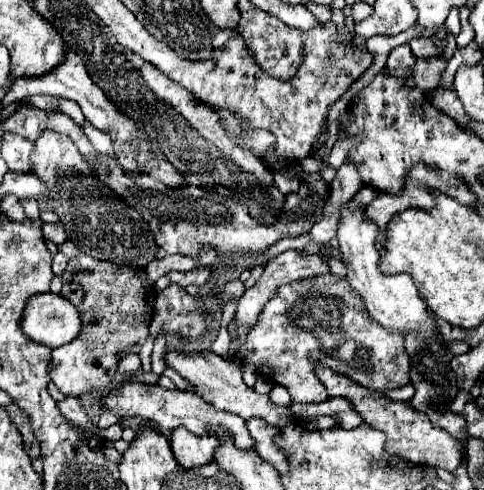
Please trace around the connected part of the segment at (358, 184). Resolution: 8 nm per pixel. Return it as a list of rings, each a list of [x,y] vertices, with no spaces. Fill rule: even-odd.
[[[349,159],[337,169],[337,175],[333,179],[333,189],[331,189],[331,199],[325,205],[327,215],[315,225],[315,227],[337,227],[339,225],[339,213],[341,207],[365,187],[363,179],[359,179],[359,171],[355,169],[355,163]]]

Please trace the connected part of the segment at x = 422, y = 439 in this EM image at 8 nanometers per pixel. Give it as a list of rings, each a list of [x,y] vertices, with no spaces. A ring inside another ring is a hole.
[[[315,365],[315,373],[321,379],[321,383],[327,387],[329,395],[349,399],[353,403],[355,411],[359,415],[363,415],[363,421],[367,425],[371,425],[373,429],[379,429],[387,435],[387,451],[389,453],[395,453],[395,455],[403,457],[405,461],[427,463],[431,467],[439,467],[439,469],[445,469],[445,471],[451,471],[451,473],[455,473],[457,467],[463,465],[467,443],[451,437],[445,429],[435,427],[425,413],[415,411],[409,403],[393,403],[393,401],[381,397],[377,391],[369,391],[369,389],[357,385],[355,381],[351,381],[349,377],[333,373],[327,367]]]

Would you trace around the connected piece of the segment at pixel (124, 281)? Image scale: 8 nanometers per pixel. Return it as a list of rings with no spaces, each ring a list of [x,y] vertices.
[[[85,253],[67,263],[61,295],[81,313],[83,331],[79,339],[57,347],[51,355],[49,377],[65,397],[85,397],[105,391],[119,361],[129,353],[139,353],[147,339],[147,323],[153,315],[155,287],[149,283],[145,269],[99,261]]]

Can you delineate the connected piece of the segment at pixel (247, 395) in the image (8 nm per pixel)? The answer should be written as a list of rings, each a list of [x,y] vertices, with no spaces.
[[[165,351],[165,361],[169,367],[173,367],[183,379],[187,379],[197,393],[207,401],[213,403],[213,407],[221,409],[221,411],[229,411],[235,413],[243,419],[253,419],[259,417],[263,421],[267,421],[273,427],[287,427],[287,423],[295,421],[295,415],[291,415],[291,411],[287,407],[279,407],[275,405],[269,395],[259,395],[253,389],[249,389],[243,379],[243,367],[237,361],[223,361],[219,355],[211,353],[211,351],[191,351],[191,353],[179,353],[179,351]]]

